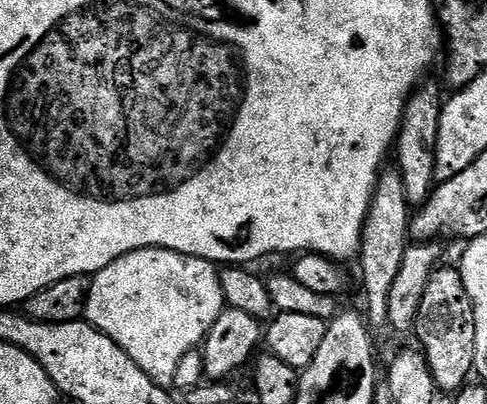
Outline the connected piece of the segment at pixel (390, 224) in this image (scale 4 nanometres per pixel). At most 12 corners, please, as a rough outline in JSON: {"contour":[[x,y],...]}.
{"contour":[[382,170],[361,230],[361,287],[374,328],[411,245],[401,172]]}

